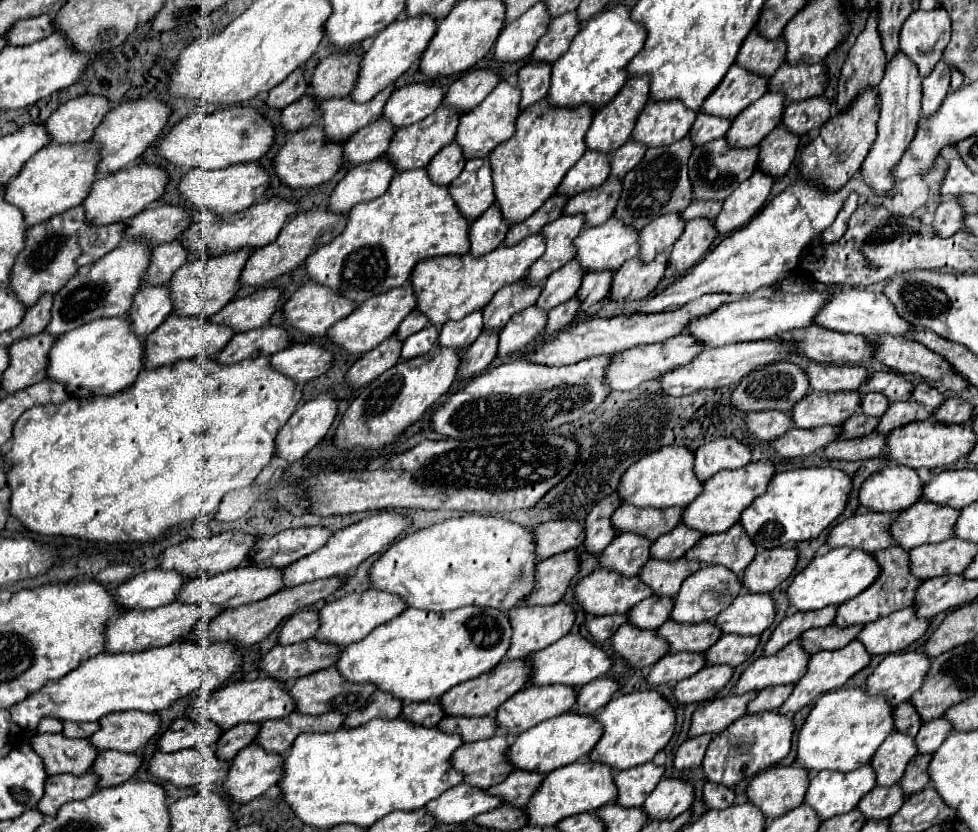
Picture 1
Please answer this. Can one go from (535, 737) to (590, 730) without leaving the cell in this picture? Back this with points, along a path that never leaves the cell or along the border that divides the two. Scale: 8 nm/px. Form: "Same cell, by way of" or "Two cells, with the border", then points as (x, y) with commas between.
Same cell, by way of (563, 741)

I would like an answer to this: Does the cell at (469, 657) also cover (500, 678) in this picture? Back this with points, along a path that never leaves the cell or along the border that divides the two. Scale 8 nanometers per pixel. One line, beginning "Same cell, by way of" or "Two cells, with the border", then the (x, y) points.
Two cells, with the border (438, 701), (453, 687), (462, 684), (462, 682), (472, 681), (472, 678), (480, 677), (482, 674), (487, 674), (490, 670), (495, 669), (506, 657)

